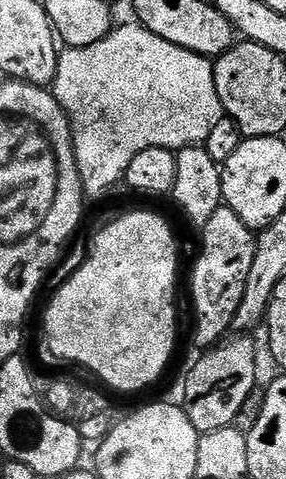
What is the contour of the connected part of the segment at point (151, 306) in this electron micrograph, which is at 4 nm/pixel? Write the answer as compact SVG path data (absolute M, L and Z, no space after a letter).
M127 212L116 218L112 224L107 224L95 236L91 244L91 253L87 261L60 286L43 316L43 328L47 331L47 348L55 356L63 360L72 360L75 364L84 364L85 367L96 372L105 383L116 388L119 392L139 392L150 384L159 380L159 375L167 368L171 355L175 352L175 279L179 276L179 252L175 249L175 232L167 225L163 216L155 212Z

